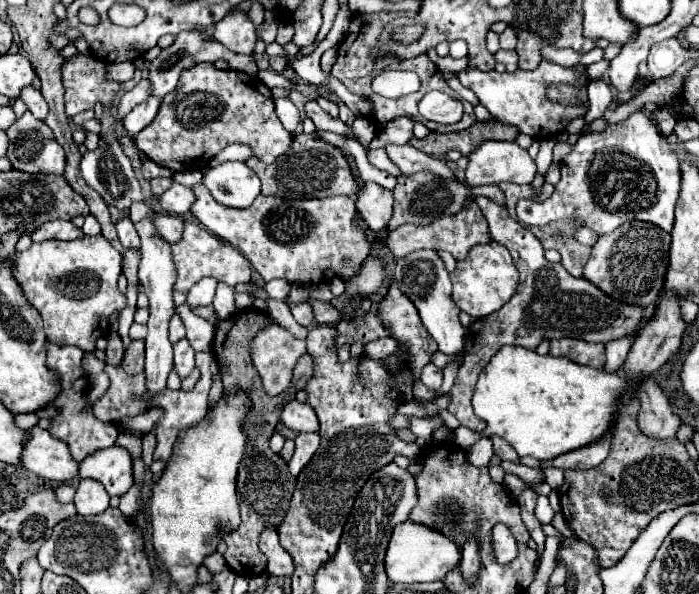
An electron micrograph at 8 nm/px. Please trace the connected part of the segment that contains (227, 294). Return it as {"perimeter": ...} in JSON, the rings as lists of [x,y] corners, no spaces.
{"perimeter":[[[219,284],[217,286],[217,294],[215,294],[215,300],[213,300],[213,308],[215,308],[215,312],[221,318],[229,318],[229,314],[235,314],[237,312],[233,296],[235,296],[235,292],[233,292],[231,286],[225,286],[225,284]]]}

